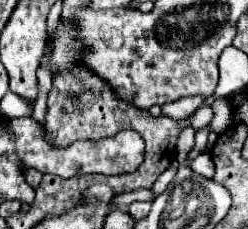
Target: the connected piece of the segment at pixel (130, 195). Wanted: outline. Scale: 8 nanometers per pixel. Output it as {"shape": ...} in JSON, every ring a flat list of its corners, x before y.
{"shape":[[145,189,145,191,131,191,118,194,111,201,111,209,119,209,127,212,129,206,133,201,153,201,155,195,151,193,151,189]]}

